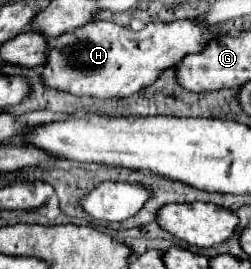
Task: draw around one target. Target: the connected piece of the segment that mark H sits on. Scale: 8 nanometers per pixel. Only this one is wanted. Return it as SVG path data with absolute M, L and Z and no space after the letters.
M90 21L90 25L48 39L48 61L40 81L48 89L78 97L124 99L152 85L164 69L180 63L188 53L202 51L206 29L208 25L198 25L196 21L148 23L142 31L130 31L110 21Z

